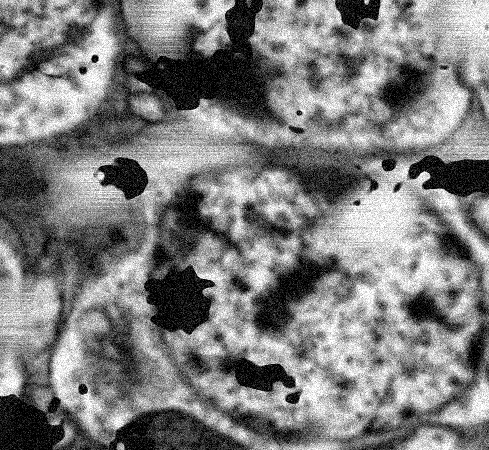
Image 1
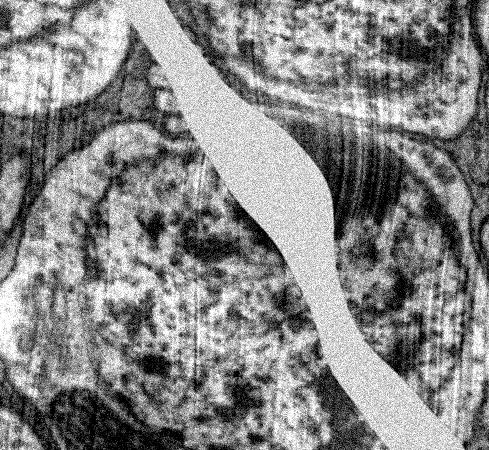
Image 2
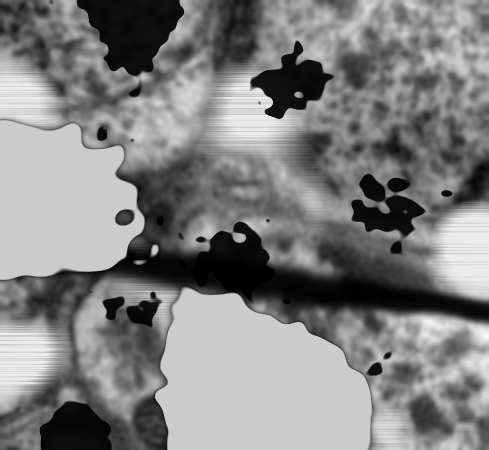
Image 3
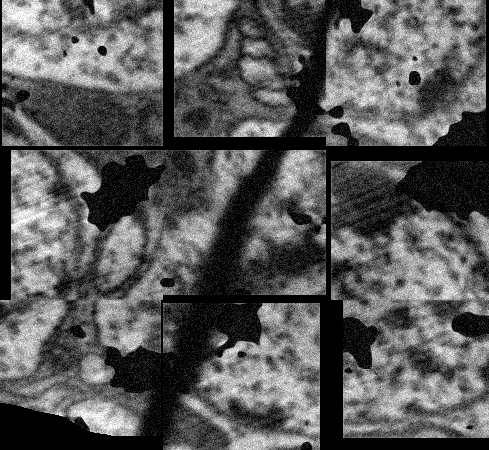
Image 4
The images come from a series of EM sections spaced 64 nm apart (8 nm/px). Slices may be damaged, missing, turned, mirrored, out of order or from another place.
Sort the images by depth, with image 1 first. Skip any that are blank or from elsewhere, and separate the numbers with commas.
1, 4, 3, 2

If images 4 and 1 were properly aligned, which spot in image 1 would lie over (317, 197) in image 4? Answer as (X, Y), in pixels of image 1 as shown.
(301, 214)

